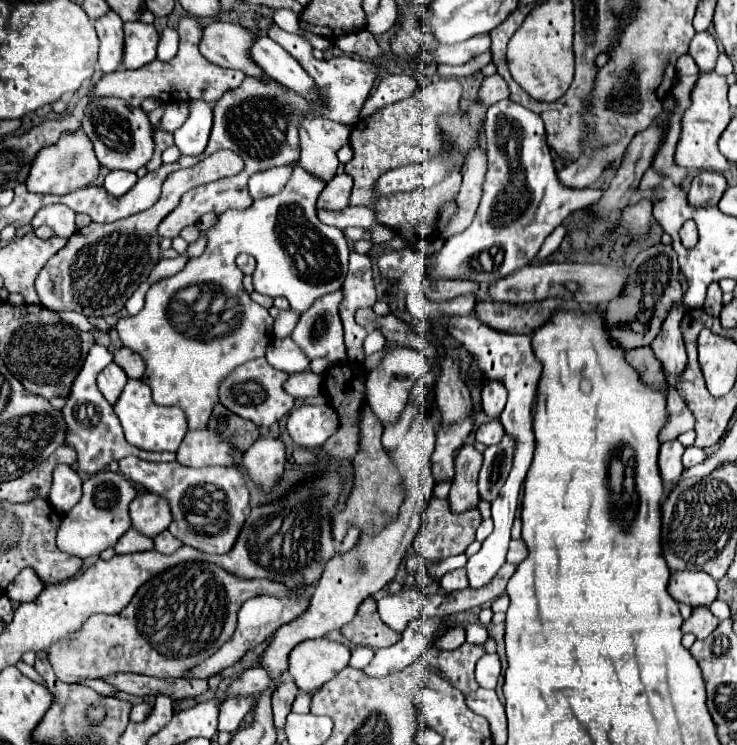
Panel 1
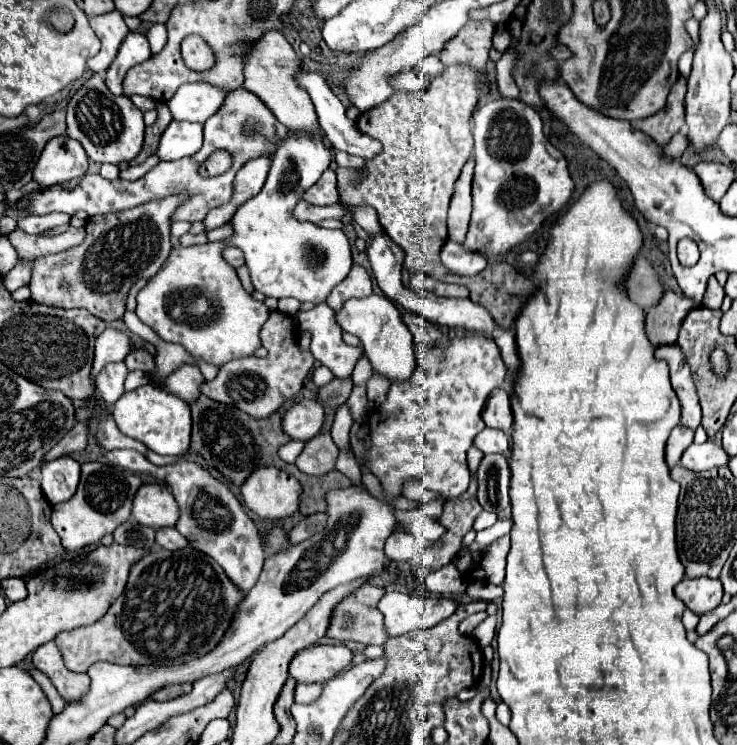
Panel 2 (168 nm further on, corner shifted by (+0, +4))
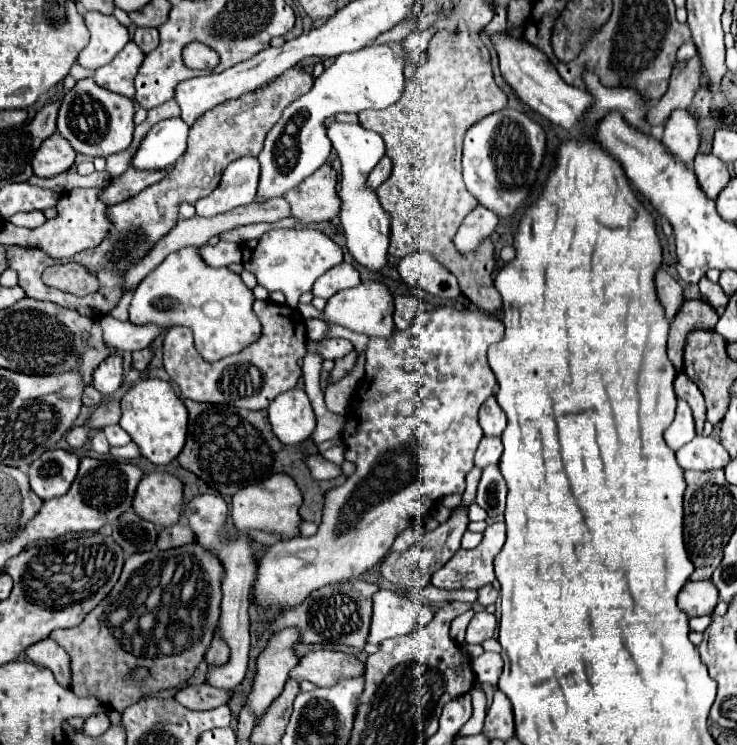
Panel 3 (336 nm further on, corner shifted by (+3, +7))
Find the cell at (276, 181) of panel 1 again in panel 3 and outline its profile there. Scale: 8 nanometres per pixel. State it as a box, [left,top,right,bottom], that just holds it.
[196,157,260,217]

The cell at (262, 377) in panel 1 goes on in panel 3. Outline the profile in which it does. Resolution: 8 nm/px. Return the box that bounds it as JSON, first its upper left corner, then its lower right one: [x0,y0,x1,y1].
[164,301,306,409]

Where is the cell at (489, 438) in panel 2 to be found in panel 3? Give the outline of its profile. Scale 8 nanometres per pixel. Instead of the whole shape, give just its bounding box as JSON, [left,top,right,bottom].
[474,437,502,467]

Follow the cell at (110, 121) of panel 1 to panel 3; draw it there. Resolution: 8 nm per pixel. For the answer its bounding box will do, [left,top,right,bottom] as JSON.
[58,77,134,157]

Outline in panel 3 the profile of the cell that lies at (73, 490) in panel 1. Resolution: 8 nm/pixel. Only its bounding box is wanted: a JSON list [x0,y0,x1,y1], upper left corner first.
[28,449,78,501]

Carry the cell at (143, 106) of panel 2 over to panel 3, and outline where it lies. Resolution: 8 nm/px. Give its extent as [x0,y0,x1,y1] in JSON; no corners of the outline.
[94,41,144,99]

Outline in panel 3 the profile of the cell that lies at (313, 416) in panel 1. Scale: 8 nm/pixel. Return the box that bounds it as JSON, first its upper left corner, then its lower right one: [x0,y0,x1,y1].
[268,389,316,445]

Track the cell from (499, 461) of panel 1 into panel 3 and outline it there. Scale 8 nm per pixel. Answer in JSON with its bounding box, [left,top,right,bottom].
[476,465,506,519]

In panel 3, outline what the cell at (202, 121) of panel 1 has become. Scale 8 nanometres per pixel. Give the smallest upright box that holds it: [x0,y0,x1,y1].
[132,117,190,169]

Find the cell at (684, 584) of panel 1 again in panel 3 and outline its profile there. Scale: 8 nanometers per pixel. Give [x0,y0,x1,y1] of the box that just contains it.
[678,581,718,617]

